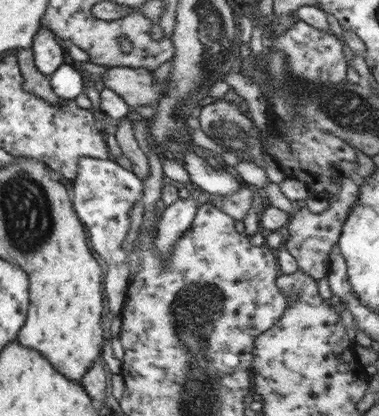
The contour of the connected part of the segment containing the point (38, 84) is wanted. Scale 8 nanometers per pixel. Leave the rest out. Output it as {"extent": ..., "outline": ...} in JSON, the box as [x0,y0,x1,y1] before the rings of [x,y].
{"extent":[16,48,67,105],"outline":[[[31,48],[16,50],[19,69],[24,77],[23,87],[29,92],[37,94],[40,98],[46,100],[50,104],[63,105],[67,99],[60,98],[50,86],[48,75],[42,74],[37,69],[33,59],[33,50]]]}

